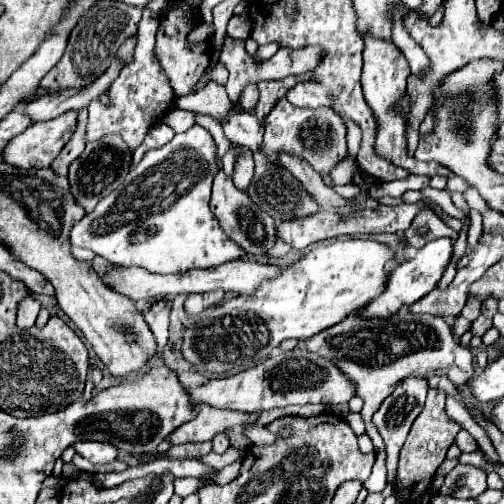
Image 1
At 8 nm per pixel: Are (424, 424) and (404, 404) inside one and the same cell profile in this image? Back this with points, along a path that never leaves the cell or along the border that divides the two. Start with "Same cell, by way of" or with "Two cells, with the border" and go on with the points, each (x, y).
Two cells, with the border (392, 480), (396, 477), (402, 446), (405, 444), (415, 419), (425, 406), (426, 396), (430, 388)

